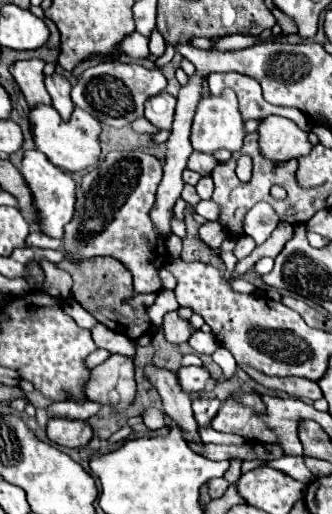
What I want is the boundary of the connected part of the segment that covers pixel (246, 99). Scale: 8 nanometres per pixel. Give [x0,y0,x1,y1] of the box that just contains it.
[208,72,312,132]

